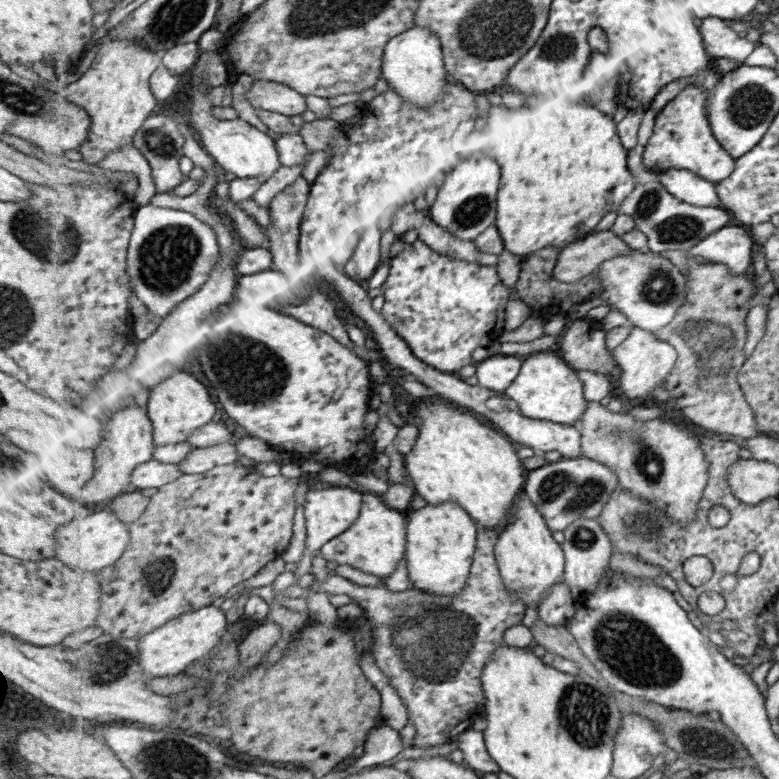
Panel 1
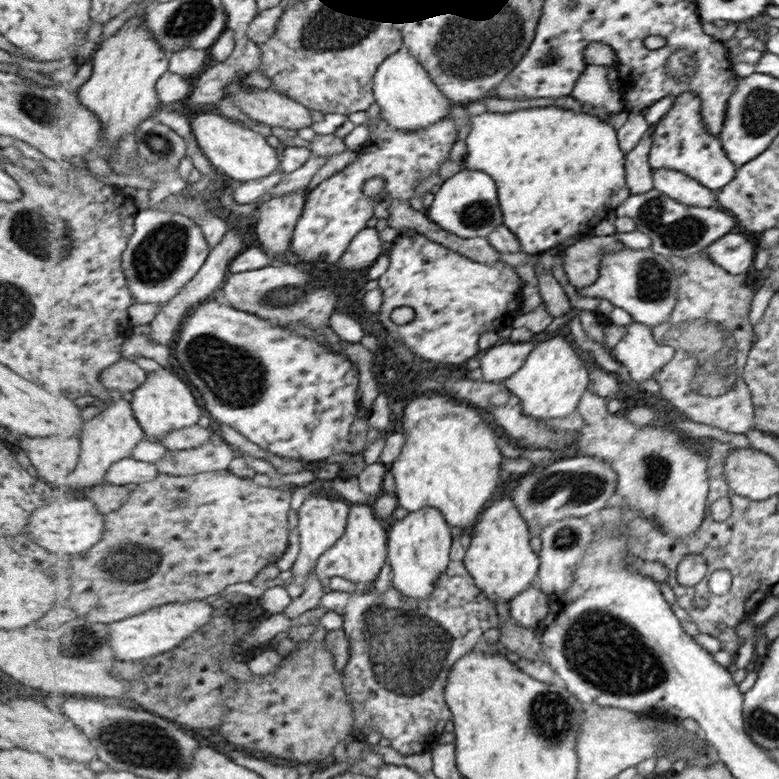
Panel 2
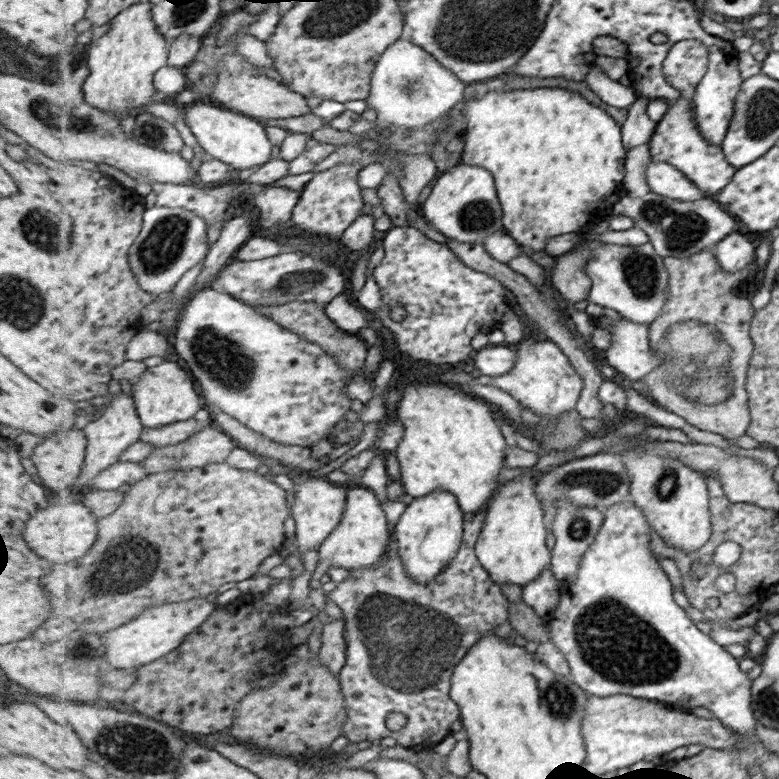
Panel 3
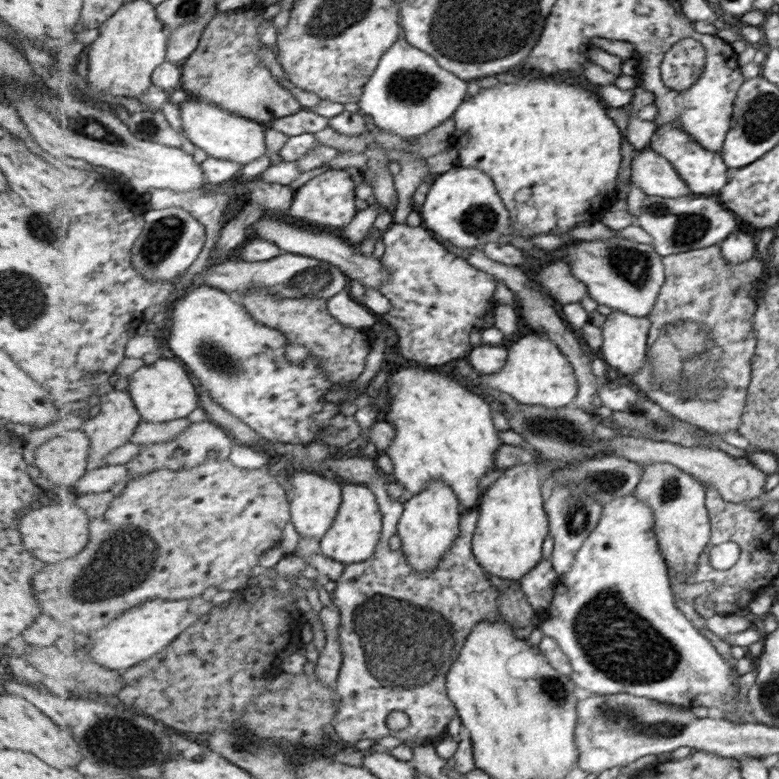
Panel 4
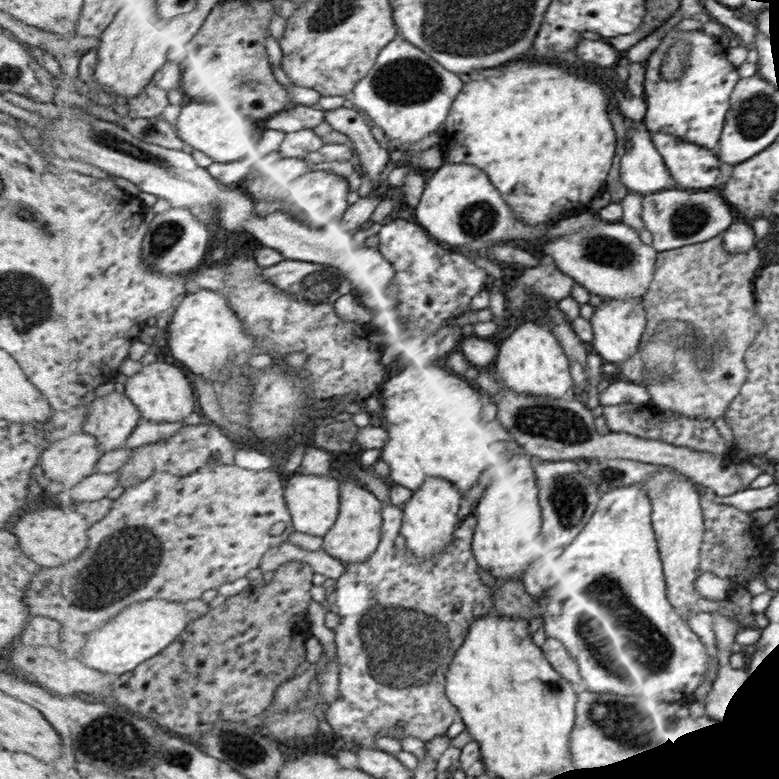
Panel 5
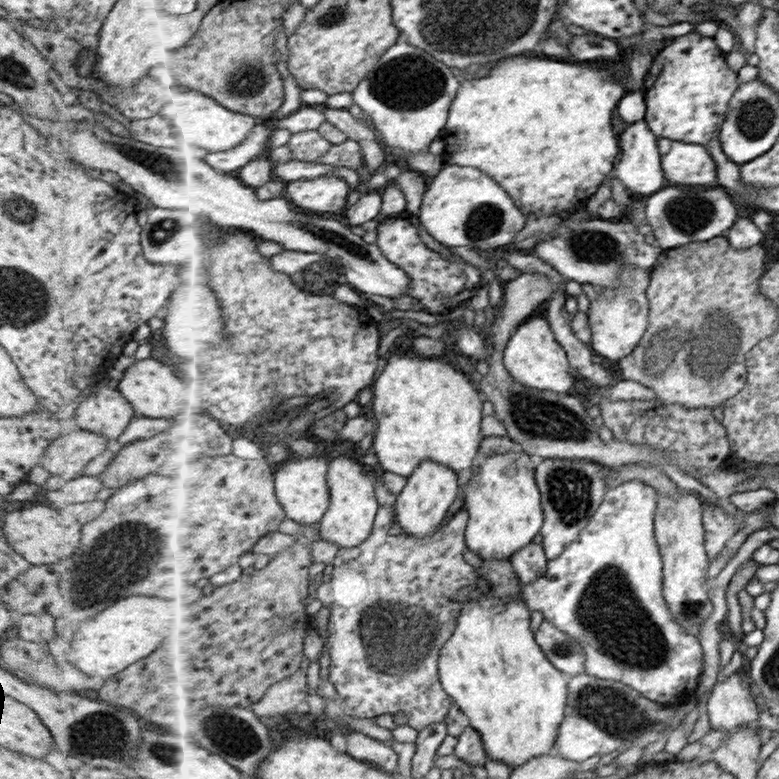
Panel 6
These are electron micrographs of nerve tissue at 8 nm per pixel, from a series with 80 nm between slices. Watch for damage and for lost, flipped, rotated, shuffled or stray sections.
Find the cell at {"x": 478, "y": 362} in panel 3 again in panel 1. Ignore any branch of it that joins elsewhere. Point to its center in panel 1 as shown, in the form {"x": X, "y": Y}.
{"x": 497, "y": 373}

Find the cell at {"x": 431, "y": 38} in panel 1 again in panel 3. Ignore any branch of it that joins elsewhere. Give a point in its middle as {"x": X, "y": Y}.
{"x": 411, "y": 88}

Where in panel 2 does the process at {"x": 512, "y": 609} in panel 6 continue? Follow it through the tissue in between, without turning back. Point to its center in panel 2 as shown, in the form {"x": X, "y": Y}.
{"x": 515, "y": 737}

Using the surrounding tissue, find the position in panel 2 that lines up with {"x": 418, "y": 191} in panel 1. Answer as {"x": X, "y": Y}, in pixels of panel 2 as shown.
{"x": 417, "y": 199}

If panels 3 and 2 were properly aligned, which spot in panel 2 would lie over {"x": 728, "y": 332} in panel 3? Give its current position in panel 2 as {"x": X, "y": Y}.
{"x": 730, "y": 328}

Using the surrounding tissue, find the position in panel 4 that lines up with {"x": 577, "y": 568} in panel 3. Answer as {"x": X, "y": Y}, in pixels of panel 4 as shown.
{"x": 577, "y": 568}

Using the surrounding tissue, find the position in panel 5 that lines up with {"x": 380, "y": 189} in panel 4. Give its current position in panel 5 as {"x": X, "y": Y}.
{"x": 376, "y": 184}

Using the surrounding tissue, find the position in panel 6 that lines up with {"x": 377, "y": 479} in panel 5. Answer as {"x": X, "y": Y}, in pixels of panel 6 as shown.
{"x": 373, "y": 469}

